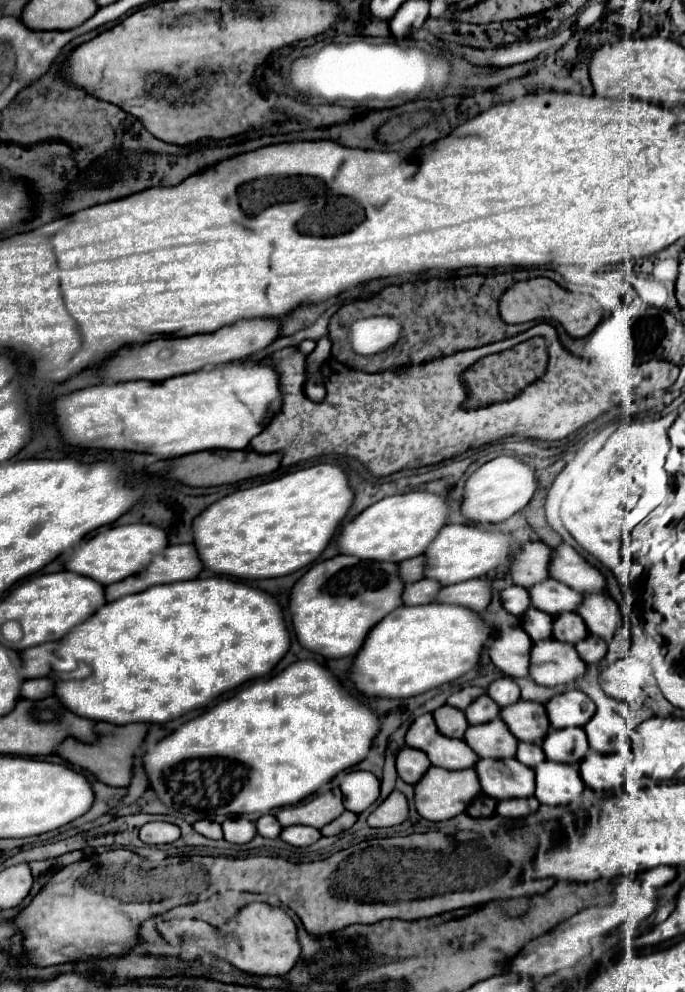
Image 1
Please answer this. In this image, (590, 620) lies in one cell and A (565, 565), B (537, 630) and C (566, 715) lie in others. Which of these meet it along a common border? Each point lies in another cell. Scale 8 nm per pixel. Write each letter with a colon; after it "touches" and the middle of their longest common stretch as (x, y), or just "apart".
A: touches (594, 593)
B: apart
C: apart

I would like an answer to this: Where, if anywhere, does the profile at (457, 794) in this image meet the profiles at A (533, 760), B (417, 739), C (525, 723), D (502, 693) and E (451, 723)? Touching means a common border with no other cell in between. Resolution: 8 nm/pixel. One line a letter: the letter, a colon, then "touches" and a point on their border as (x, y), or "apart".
A: apart
B: apart
C: apart
D: apart
E: apart

